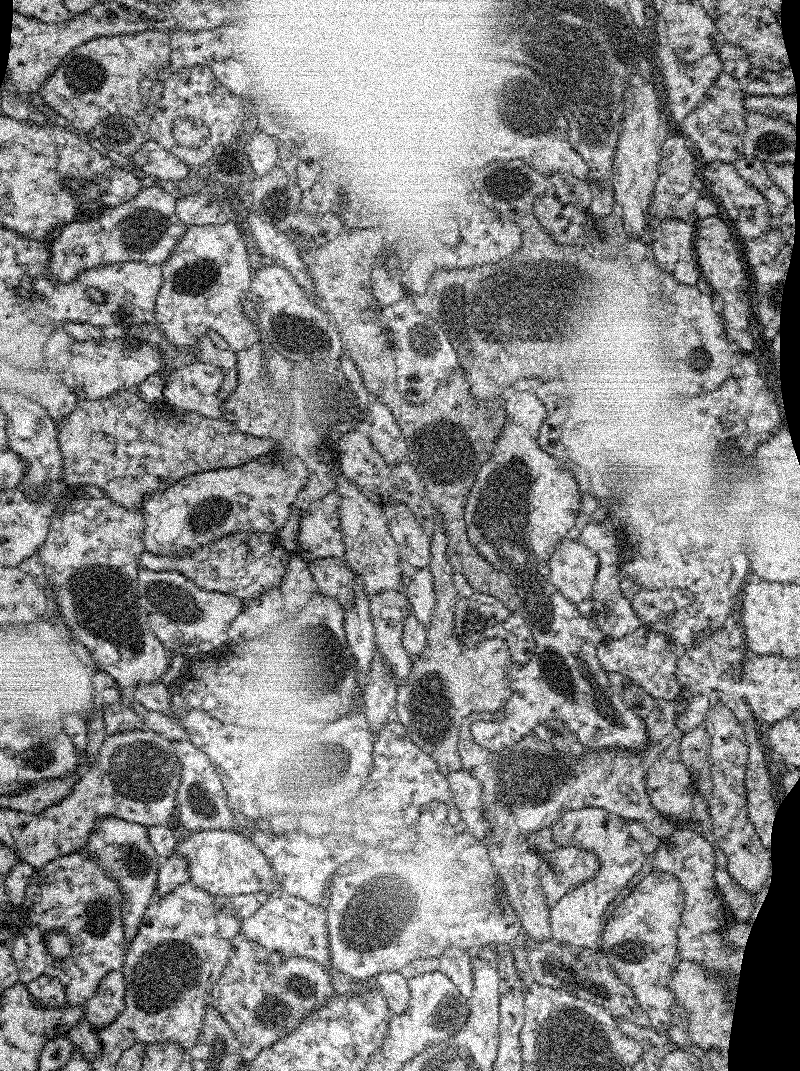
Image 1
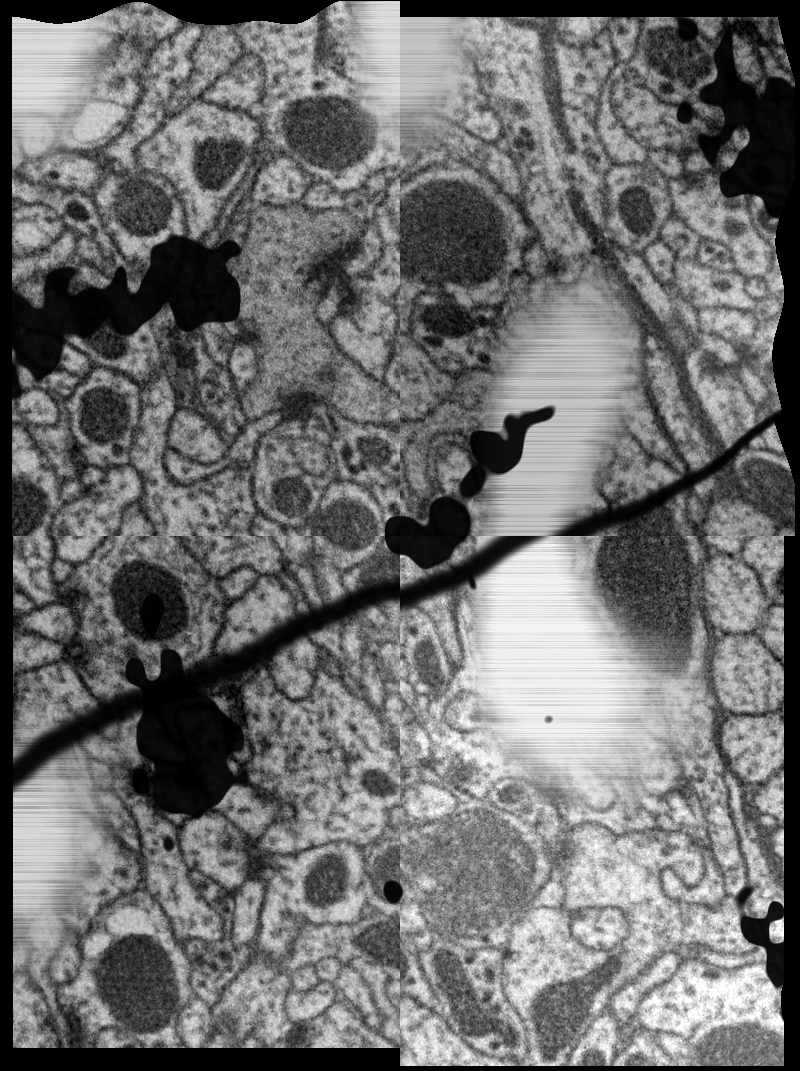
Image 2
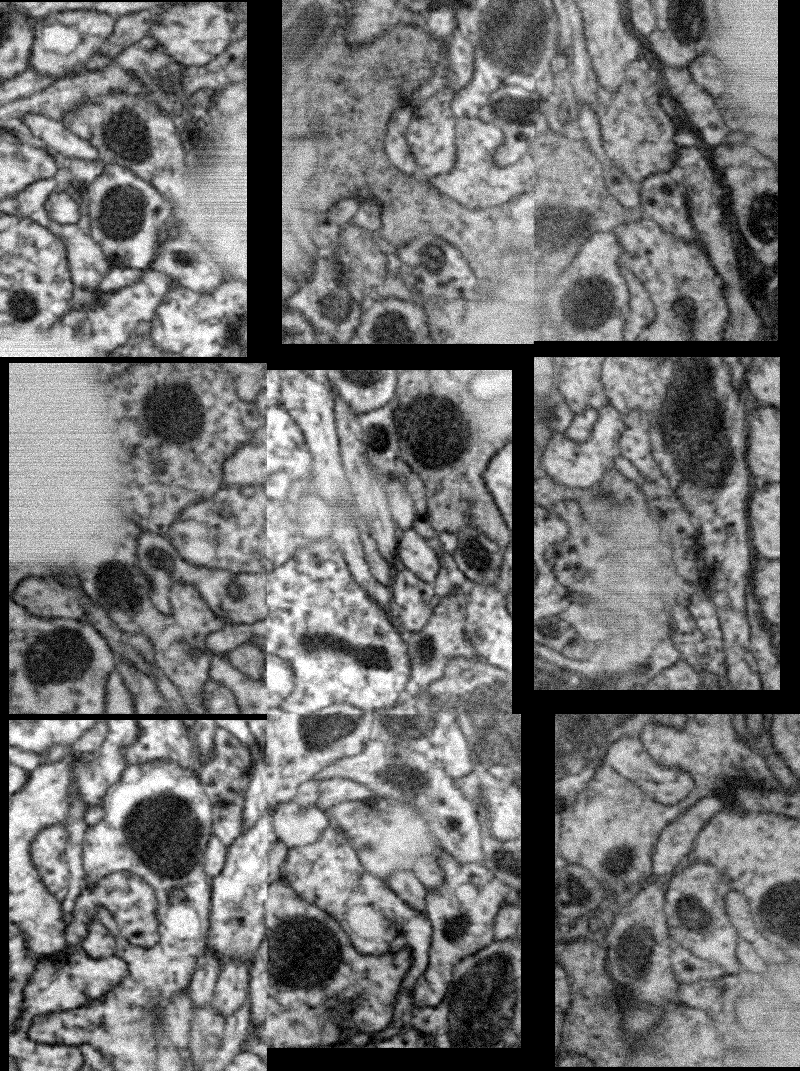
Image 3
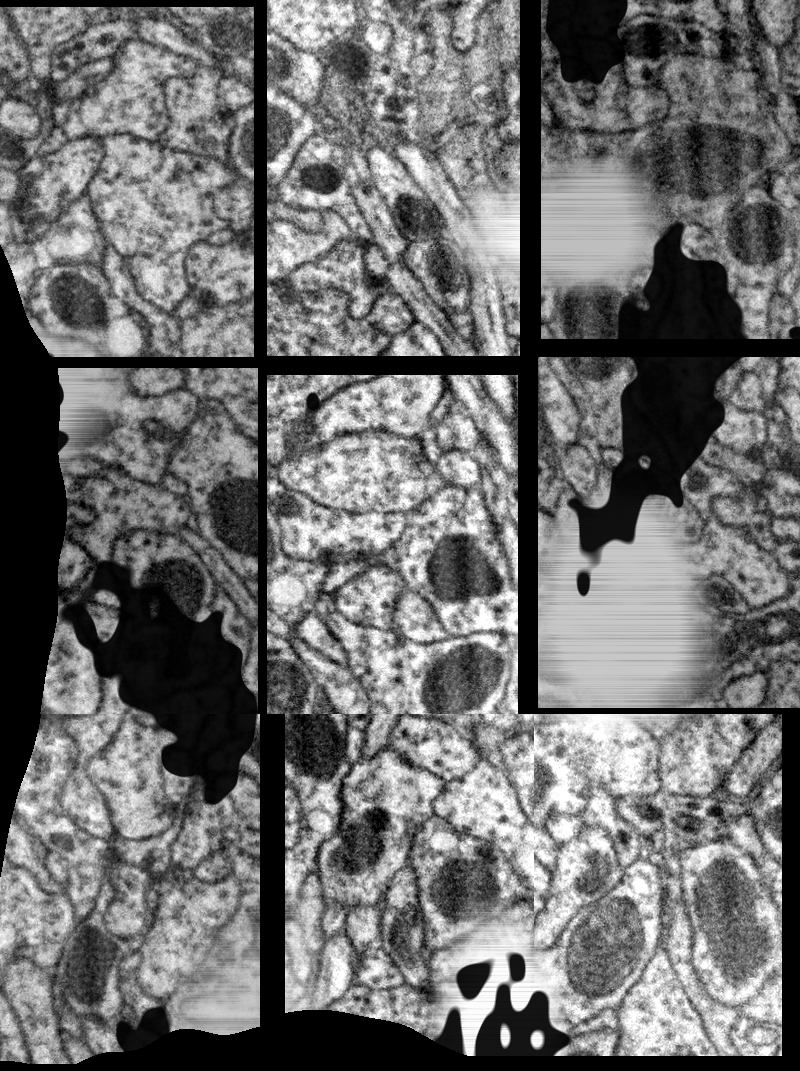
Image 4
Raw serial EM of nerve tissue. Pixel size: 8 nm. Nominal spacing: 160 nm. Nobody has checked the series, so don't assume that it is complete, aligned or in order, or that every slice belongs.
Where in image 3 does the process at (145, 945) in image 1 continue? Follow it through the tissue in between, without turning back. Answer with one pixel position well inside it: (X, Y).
(296, 727)

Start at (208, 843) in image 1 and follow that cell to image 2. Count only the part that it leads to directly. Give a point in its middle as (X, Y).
(301, 1007)

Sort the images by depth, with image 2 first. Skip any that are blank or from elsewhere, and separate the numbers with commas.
2, 3, 4, 1

